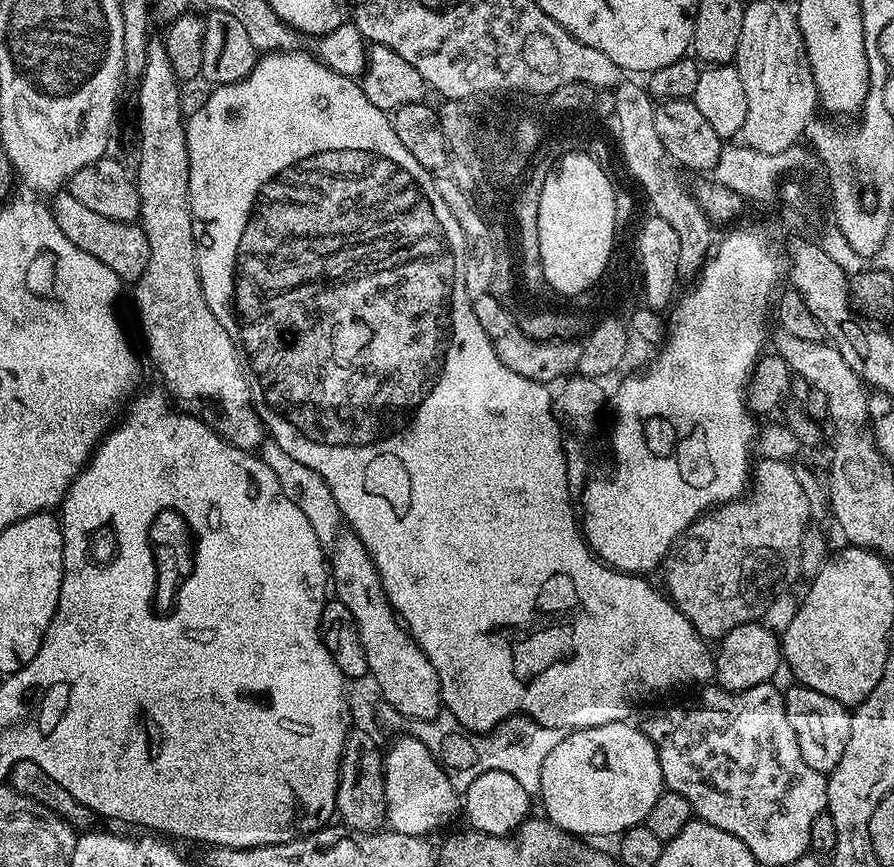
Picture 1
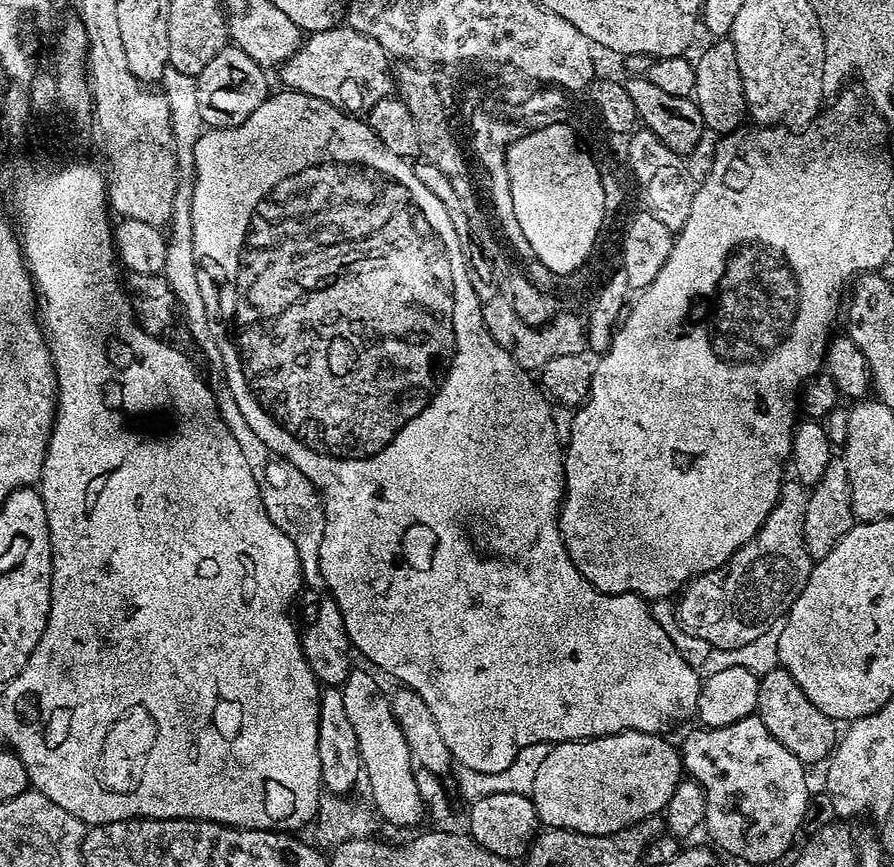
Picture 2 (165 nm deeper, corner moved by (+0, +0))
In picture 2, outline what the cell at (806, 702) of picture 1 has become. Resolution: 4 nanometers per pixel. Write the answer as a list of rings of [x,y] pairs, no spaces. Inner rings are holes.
[[[773,666],[760,676],[758,715],[770,732],[806,766],[827,761],[838,743],[837,725],[806,696],[802,686],[782,666]]]

